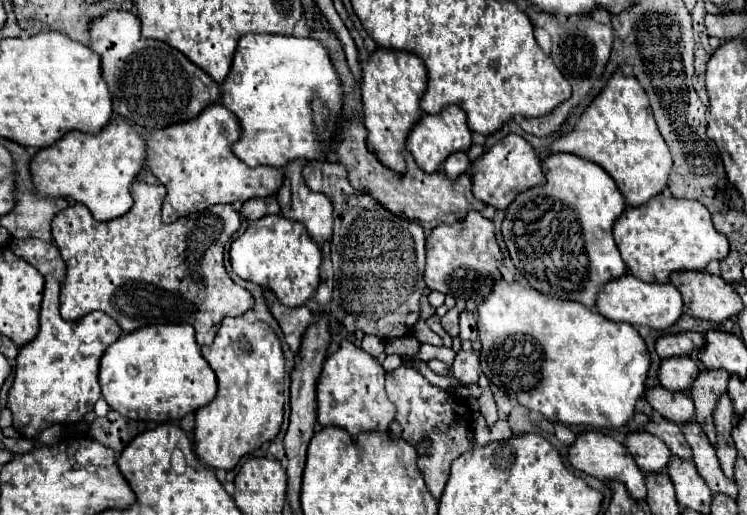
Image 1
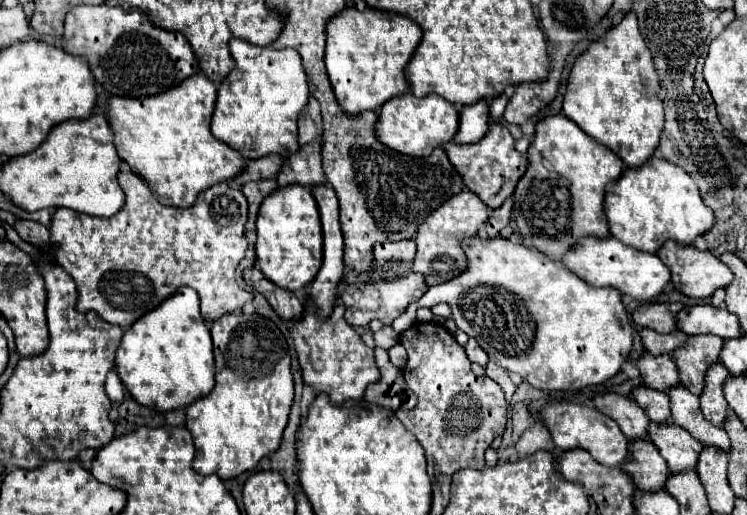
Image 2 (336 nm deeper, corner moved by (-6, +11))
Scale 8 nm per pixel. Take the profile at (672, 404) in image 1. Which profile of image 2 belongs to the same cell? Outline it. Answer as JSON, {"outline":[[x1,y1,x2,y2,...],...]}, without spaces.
{"outline":[[644,353,638,361,638,369,640,369,642,381,652,389,668,391,668,389,680,385,680,373,670,355,654,357,650,353]]}

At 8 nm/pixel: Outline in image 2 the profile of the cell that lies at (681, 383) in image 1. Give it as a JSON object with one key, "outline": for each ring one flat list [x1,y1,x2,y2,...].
{"outline":[[642,329,640,335,642,335,642,343,644,343,646,351,652,355,672,355,688,339,688,335,682,331,674,331,670,335,660,335,652,329]]}

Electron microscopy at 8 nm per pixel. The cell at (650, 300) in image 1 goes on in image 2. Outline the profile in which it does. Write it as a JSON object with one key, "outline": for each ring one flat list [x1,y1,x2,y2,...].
{"outline":[[586,237,586,241,580,241,574,249,570,249,570,253,566,253,564,263,588,285,614,287,642,303,654,301,670,283,670,269,666,269,666,265,656,255,632,249,616,237,606,237,602,241,598,241,596,237]]}

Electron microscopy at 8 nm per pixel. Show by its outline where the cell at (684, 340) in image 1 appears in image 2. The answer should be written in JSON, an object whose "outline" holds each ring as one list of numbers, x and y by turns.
{"outline":[[646,303,634,311,634,323,638,327,648,327,658,333,676,331,676,313,668,309,666,303]]}

